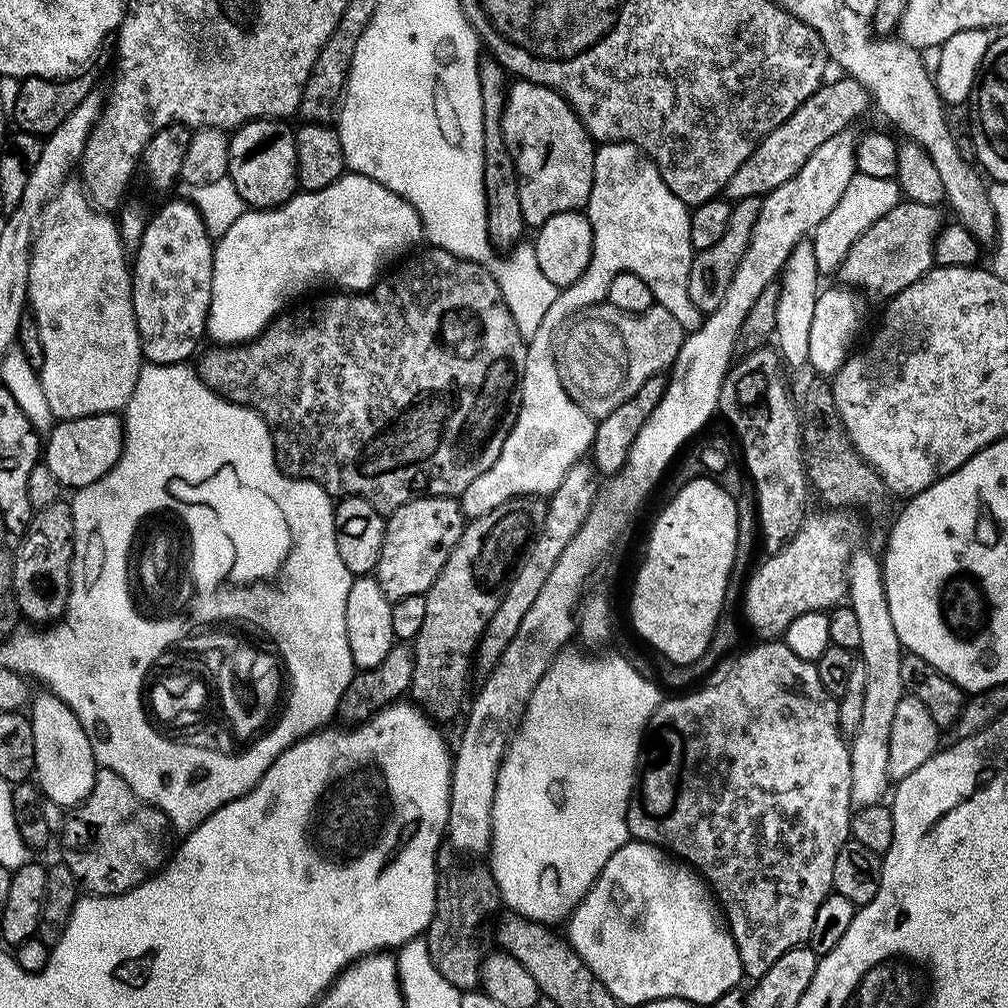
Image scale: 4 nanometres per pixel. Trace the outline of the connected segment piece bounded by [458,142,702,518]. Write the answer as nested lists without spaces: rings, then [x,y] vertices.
[[[604,142],[597,147],[594,158],[594,182],[586,205],[586,215],[592,227],[590,262],[573,284],[557,291],[556,300],[550,306],[550,310],[542,314],[542,326],[538,326],[538,330],[534,330],[534,334],[527,337],[525,372],[520,380],[520,400],[516,420],[494,466],[486,470],[486,474],[478,474],[478,478],[474,478],[474,482],[470,482],[470,486],[466,486],[464,493],[458,497],[465,517],[485,516],[490,514],[490,510],[505,507],[517,498],[547,497],[560,485],[562,478],[566,478],[566,470],[570,470],[570,466],[574,466],[574,462],[581,460],[591,449],[592,439],[596,433],[596,420],[587,416],[562,386],[562,378],[556,365],[554,333],[563,329],[572,317],[592,304],[605,303],[610,282],[614,282],[619,272],[638,274],[638,278],[642,278],[642,282],[650,286],[653,301],[659,307],[670,310],[670,314],[678,318],[685,333],[693,332],[702,323],[702,313],[698,310],[698,306],[694,306],[694,302],[690,302],[687,293],[687,280],[690,278],[690,266],[694,255],[690,242],[689,205],[683,204],[668,189],[662,174],[656,169],[656,164],[644,151],[635,144],[627,142]]]

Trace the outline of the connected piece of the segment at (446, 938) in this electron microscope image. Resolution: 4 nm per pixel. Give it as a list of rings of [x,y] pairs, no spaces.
[[[452,868],[441,875],[436,890],[436,913],[430,922],[426,939],[428,953],[442,978],[461,993],[480,988],[480,962],[482,951],[476,945],[476,931],[487,912],[501,907],[500,892],[496,880],[484,868]]]

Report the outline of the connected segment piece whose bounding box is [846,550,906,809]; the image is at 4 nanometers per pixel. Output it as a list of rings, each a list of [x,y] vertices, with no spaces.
[[[853,551],[852,557],[848,559],[848,591],[846,593],[847,603],[854,610],[854,615],[858,617],[858,627],[862,638],[858,656],[866,662],[866,703],[862,709],[862,723],[858,726],[858,734],[850,740],[852,803],[857,809],[881,803],[889,791],[890,726],[894,722],[894,710],[906,694],[902,686],[902,662],[905,653],[902,651],[898,634],[894,630],[894,622],[890,622],[890,606],[886,602],[884,589],[884,570],[881,561],[871,551],[863,551]]]

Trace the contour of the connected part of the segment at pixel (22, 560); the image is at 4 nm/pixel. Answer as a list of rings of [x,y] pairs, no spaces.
[[[57,502],[46,505],[33,515],[30,526],[19,537],[17,548],[14,548],[12,577],[16,591],[16,607],[19,615],[33,620],[33,625],[48,626],[60,619],[68,608],[68,590],[72,587],[72,551],[74,550],[74,514],[71,503]]]

